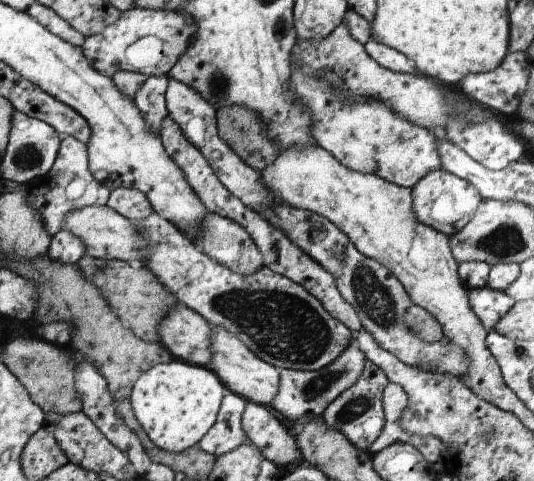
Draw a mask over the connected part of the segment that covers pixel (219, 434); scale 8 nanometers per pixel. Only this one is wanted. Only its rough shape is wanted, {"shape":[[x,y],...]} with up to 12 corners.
{"shape":[[223,398],[198,446],[216,458],[250,442],[242,428],[248,402]]}

